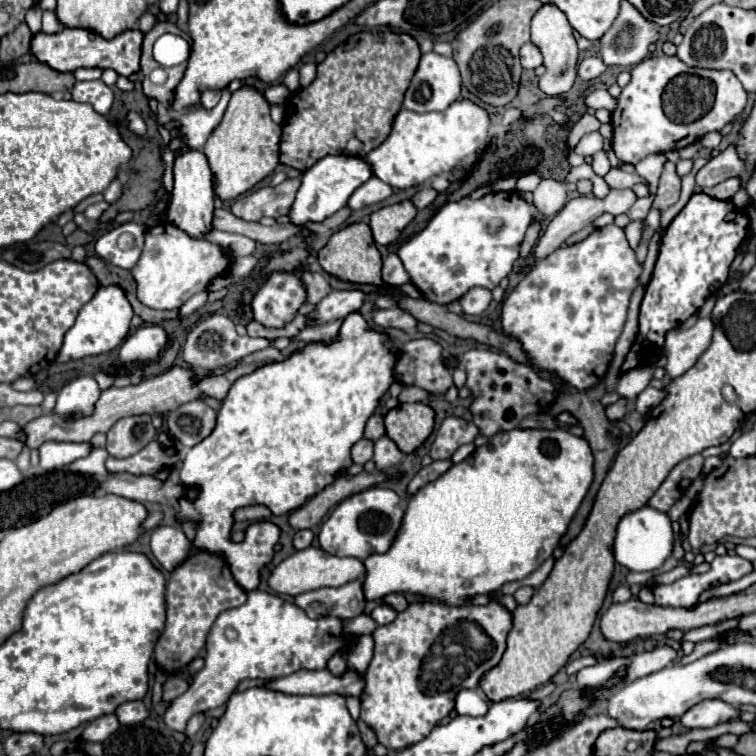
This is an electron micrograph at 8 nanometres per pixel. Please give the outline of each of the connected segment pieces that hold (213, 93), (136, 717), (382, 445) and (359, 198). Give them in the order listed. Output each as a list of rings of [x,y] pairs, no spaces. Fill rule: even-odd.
[[[204,89],[200,93],[200,105],[206,109],[212,109],[218,101],[220,101],[220,91],[216,91],[216,89]]]
[[[128,701],[116,709],[116,715],[122,725],[134,725],[148,717],[148,709],[142,701]]]
[[[380,437],[374,443],[374,463],[378,471],[386,471],[390,467],[396,467],[402,461],[402,451],[396,447],[396,443],[390,437]]]
[[[370,177],[366,183],[362,183],[348,199],[348,207],[352,211],[358,211],[362,207],[368,207],[368,205],[374,205],[374,203],[380,203],[384,199],[388,199],[392,195],[392,187],[388,187],[388,183],[380,183],[380,179]]]

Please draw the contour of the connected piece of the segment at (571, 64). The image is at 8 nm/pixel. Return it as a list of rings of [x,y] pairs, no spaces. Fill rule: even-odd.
[[[544,3],[536,15],[532,17],[532,39],[530,39],[542,53],[544,57],[544,67],[546,73],[538,79],[538,87],[544,95],[548,97],[558,97],[558,95],[566,95],[574,81],[576,81],[576,69],[578,69],[578,57],[580,57],[580,49],[574,37],[574,29],[568,23],[564,11],[560,11],[554,3]]]

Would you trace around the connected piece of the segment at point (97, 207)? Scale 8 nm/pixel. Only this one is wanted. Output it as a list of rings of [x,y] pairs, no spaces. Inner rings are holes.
[[[100,201],[100,203],[90,205],[90,207],[84,211],[84,215],[86,215],[90,221],[98,221],[100,215],[102,215],[106,209],[108,209],[108,203],[106,203],[106,201]]]

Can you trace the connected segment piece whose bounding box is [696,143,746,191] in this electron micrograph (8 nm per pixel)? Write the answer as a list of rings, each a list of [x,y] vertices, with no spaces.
[[[730,143],[724,151],[714,155],[704,167],[698,169],[696,185],[702,191],[708,191],[716,183],[722,183],[730,177],[740,177],[744,173],[744,167],[746,167],[746,161],[738,155],[736,143]]]

